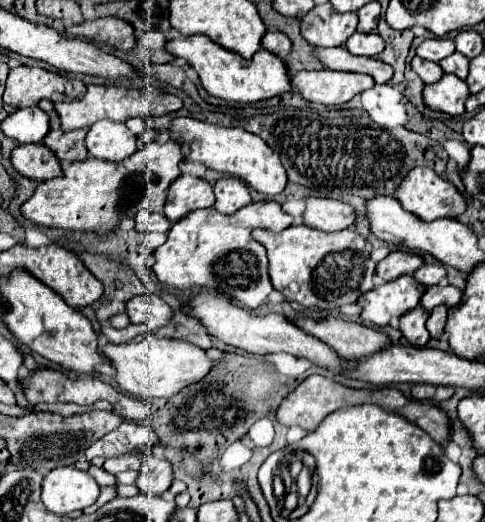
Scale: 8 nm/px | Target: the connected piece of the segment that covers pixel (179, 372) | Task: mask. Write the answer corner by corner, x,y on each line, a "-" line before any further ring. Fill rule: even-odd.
148,335
142,341
106,343
100,351
108,359
118,387
134,397
172,397
186,385
200,381
212,367
204,351
186,339
158,339

